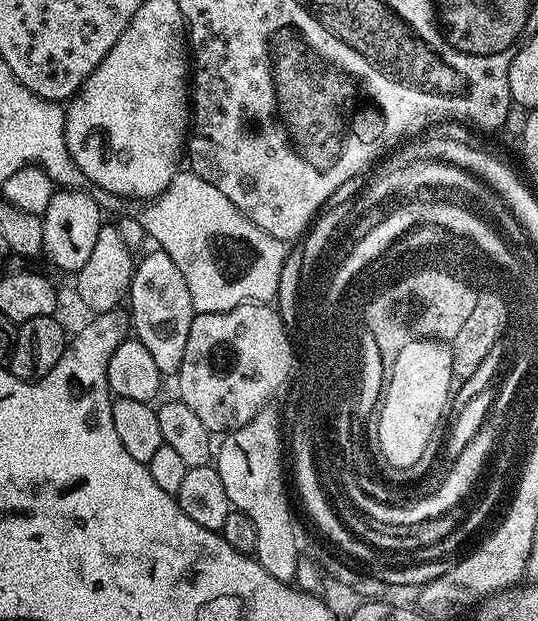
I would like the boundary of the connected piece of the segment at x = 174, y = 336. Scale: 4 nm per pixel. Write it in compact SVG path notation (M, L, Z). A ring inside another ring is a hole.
M151 248L137 258L130 280L128 305L129 301L130 317L134 320L133 336L148 347L152 359L156 359L156 367L163 375L177 374L184 359L184 343L188 343L188 331L196 314L188 283L184 283L184 275L180 275L180 267L172 263L163 249Z

